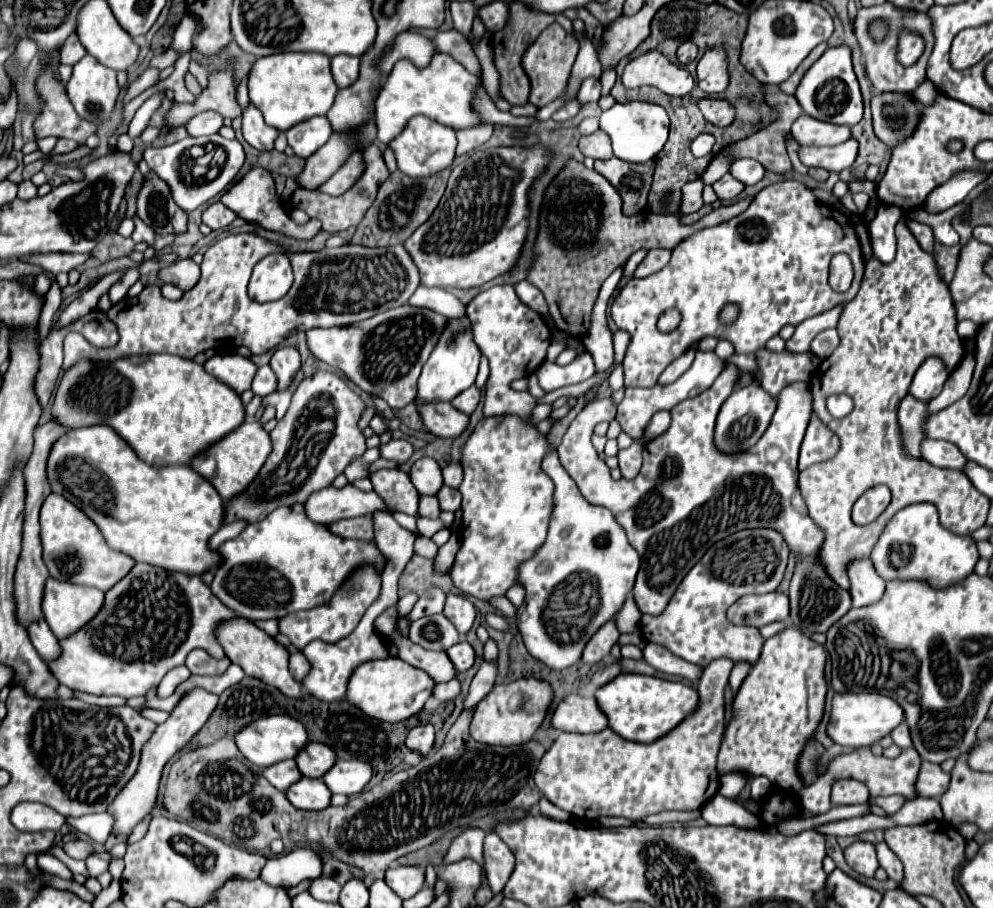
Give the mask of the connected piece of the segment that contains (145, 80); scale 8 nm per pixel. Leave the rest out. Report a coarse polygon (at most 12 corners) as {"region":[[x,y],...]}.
{"region":[[147,69],[125,95],[125,103],[157,85],[159,69]]}

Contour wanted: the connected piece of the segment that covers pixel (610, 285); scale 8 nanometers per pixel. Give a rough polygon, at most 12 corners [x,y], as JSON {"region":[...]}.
{"region":[[617,269],[601,287],[583,343],[597,371],[613,363],[607,303],[621,279]]}

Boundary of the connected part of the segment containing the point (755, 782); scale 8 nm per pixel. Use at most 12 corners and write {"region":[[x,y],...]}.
{"region":[[765,776],[750,781],[750,796],[765,798],[772,787]]}

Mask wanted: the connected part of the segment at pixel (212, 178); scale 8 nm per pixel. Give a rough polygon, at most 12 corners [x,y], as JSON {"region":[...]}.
{"region":[[215,133],[143,159],[189,213],[237,177],[245,151]]}

